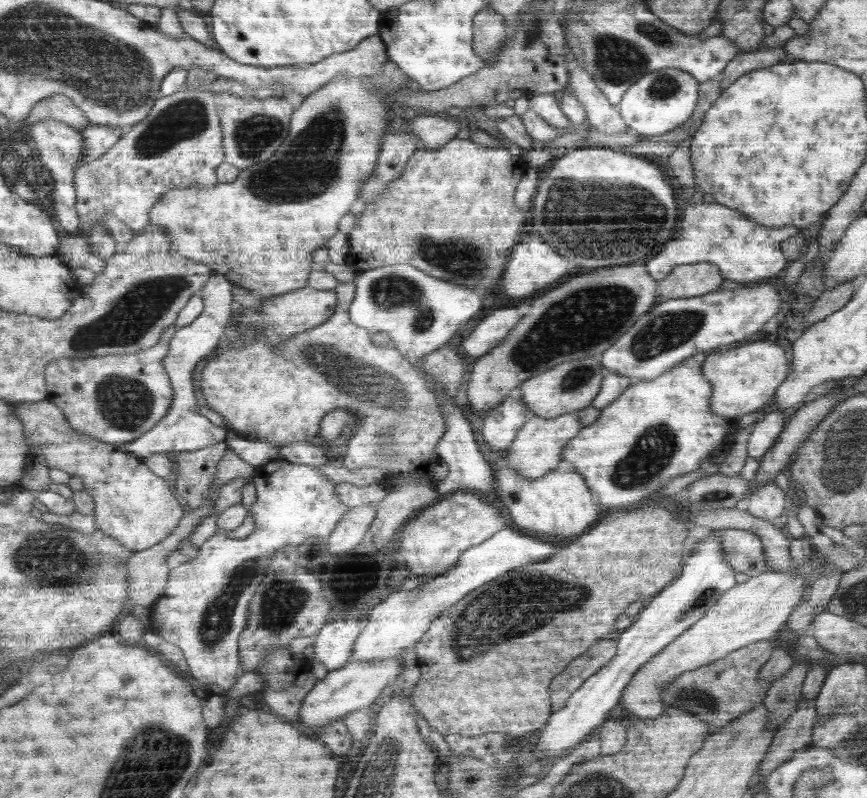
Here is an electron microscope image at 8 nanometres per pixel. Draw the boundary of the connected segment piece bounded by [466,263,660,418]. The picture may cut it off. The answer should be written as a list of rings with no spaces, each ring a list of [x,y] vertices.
[[[644,263],[630,264],[617,268],[602,268],[596,272],[576,276],[566,284],[542,294],[542,300],[536,298],[530,304],[530,312],[521,318],[521,322],[509,332],[509,336],[504,338],[498,347],[475,360],[466,391],[472,412],[482,418],[483,413],[489,414],[498,403],[509,398],[512,388],[522,384],[526,379],[545,373],[562,363],[600,356],[613,347],[642,315],[652,310],[660,300],[657,286],[657,281],[650,276]]]

